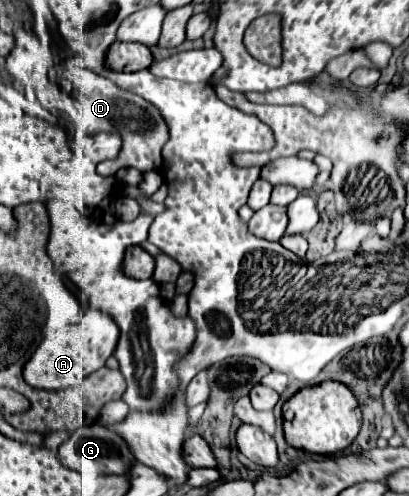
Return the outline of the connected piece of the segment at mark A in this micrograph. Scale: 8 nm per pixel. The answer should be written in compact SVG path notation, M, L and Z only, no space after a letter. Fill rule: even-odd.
M89 309L83 315L81 323L69 325L63 331L59 331L55 337L49 335L41 341L37 351L31 355L29 363L25 363L23 377L27 379L29 385L33 385L37 389L49 389L49 391L81 385L89 373L101 369L105 365L105 361L111 355L111 349L115 349L117 341L119 341L119 327L115 325L115 321L103 311Z

